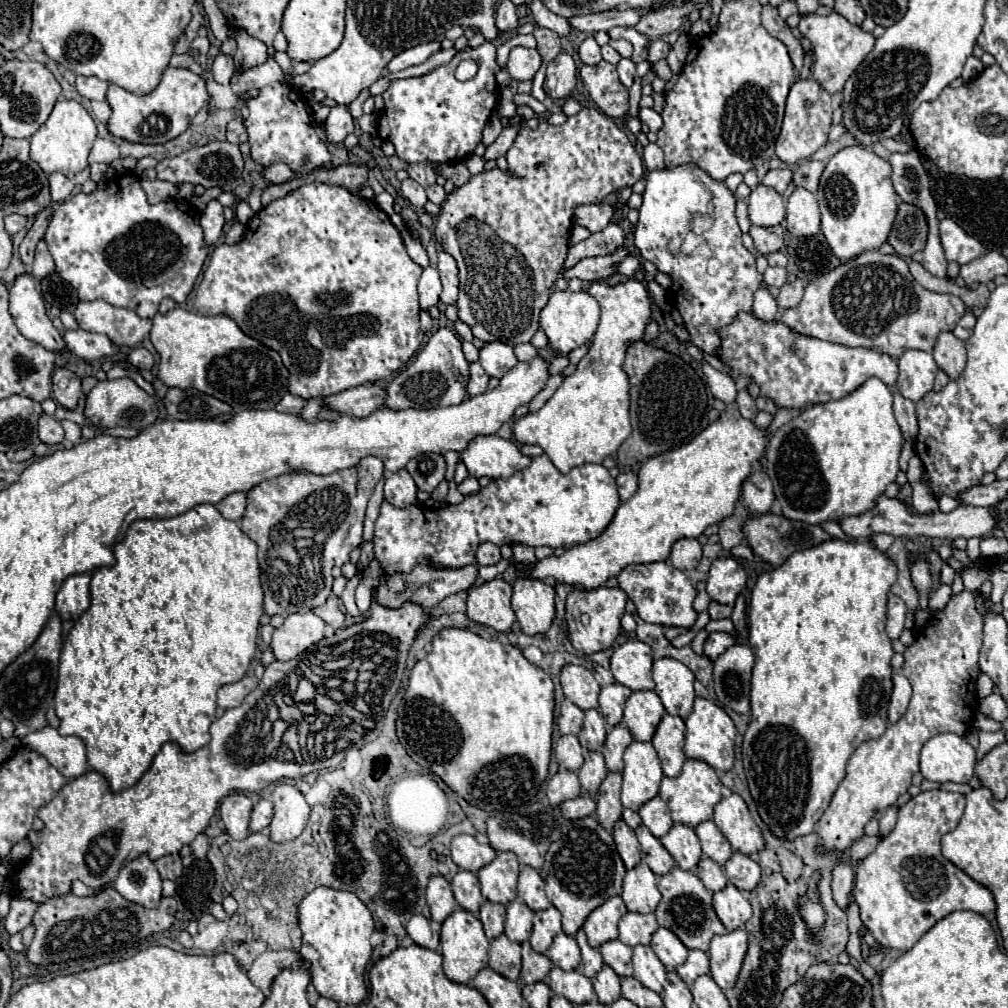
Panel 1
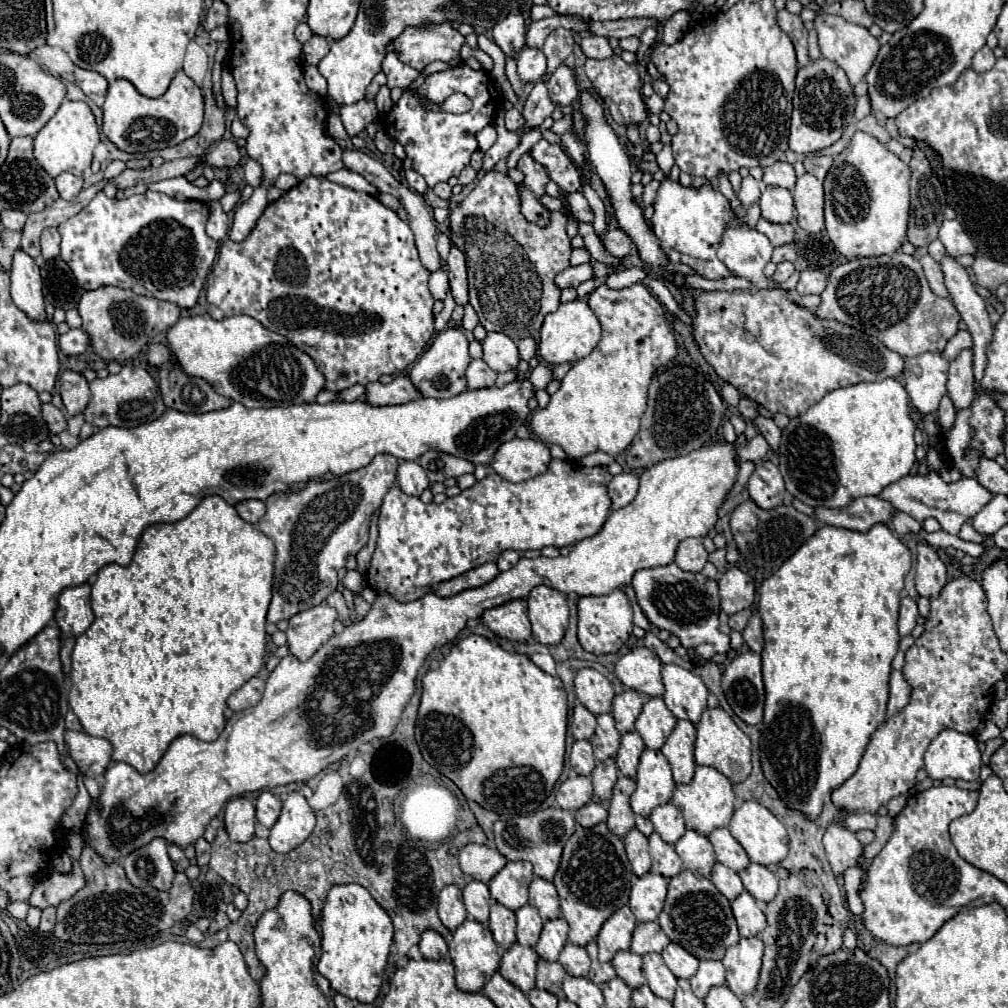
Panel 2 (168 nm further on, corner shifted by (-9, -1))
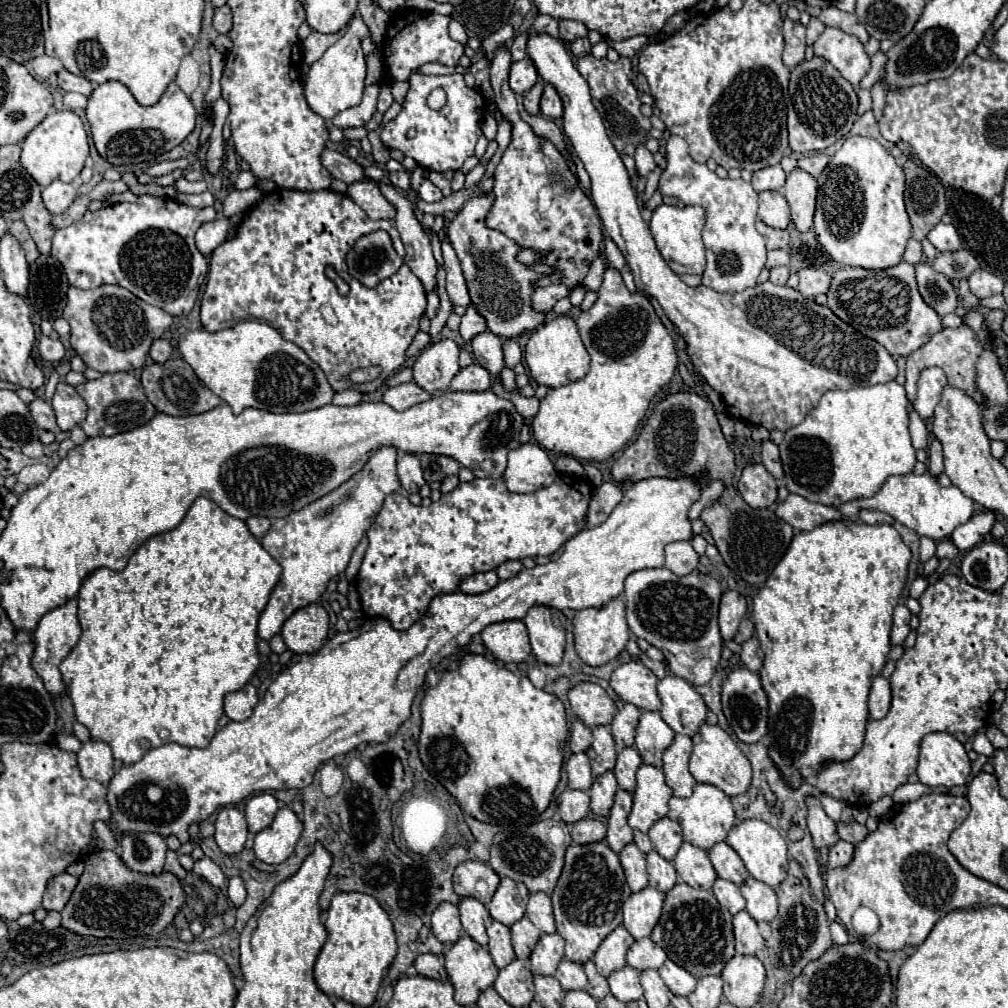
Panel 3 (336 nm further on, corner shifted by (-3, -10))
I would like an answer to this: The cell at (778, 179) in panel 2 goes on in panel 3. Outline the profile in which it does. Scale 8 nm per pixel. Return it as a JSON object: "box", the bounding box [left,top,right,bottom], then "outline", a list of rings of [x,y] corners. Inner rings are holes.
{"box":[751,166,787,192],"outline":[[[769,166],[763,170],[757,170],[751,178],[751,186],[761,192],[761,190],[783,190],[787,180],[787,174],[783,172],[783,168],[777,166]]]}

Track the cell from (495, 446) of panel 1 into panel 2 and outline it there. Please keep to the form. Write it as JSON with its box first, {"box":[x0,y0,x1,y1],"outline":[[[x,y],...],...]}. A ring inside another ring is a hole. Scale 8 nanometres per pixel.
{"box":[491,439,551,483],"outline":[[[511,439],[503,443],[491,461],[491,467],[497,475],[511,483],[527,481],[535,475],[541,475],[547,471],[547,465],[551,461],[549,449],[539,439]]]}

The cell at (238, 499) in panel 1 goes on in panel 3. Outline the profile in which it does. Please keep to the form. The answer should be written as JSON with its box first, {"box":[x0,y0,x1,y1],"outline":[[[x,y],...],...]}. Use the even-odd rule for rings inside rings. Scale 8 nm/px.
{"box":[245,516,271,538],"outline":[[[253,516],[253,518],[245,520],[245,522],[247,522],[247,526],[249,526],[251,534],[253,534],[253,536],[257,536],[257,538],[263,538],[263,536],[267,534],[267,530],[271,528],[271,520],[269,520],[269,518],[259,518],[259,516]]]}

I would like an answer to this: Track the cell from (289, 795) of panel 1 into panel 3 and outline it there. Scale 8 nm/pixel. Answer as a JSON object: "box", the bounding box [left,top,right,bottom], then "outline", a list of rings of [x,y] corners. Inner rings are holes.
{"box":[253,806,303,864],"outline":[[[289,806],[279,808],[273,824],[255,834],[253,852],[257,860],[265,864],[281,864],[293,854],[301,832],[303,824],[295,812]]]}

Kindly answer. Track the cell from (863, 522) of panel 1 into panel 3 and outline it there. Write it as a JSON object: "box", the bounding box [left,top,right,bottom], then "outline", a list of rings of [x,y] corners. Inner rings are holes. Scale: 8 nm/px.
{"box":[775,494,843,532],"outline":[[[789,494],[785,498],[785,502],[777,502],[775,514],[779,518],[783,518],[787,524],[791,524],[795,532],[813,530],[815,526],[819,526],[823,522],[843,518],[833,506],[813,504],[813,502],[805,500],[803,496],[793,496],[793,494]]]}

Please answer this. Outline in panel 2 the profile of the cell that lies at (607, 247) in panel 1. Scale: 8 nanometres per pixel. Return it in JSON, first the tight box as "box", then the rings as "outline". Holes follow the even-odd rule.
{"box":[603,229,631,259],"outline":[[[609,229],[607,235],[605,235],[603,245],[605,245],[605,249],[607,249],[611,255],[621,257],[621,259],[623,259],[623,257],[629,253],[629,249],[631,249],[631,245],[629,245],[629,235],[627,235],[625,231],[621,231],[621,229]]]}

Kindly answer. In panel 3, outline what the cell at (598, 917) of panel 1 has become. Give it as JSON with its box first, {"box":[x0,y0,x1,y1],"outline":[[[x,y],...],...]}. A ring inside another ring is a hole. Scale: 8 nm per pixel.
{"box":[593,928,633,976],"outline":[[[615,928],[599,946],[599,950],[593,956],[593,962],[601,976],[609,976],[615,970],[621,970],[625,966],[625,954],[633,946],[633,936],[623,928]]]}

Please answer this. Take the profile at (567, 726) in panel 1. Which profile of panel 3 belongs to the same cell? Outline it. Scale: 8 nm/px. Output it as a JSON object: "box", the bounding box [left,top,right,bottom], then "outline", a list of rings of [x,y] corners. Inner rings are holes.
{"box":[569,720,593,752],"outline":[[[573,720],[571,722],[571,740],[569,740],[569,748],[571,752],[585,752],[593,742],[593,734],[591,730],[581,722],[581,720]]]}

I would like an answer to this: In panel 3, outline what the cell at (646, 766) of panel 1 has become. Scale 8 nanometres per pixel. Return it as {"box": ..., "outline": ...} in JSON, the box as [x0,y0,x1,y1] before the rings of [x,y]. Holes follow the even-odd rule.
{"box":[629,764,673,832],"outline":[[[641,764],[637,770],[637,790],[633,792],[633,810],[629,816],[629,826],[647,832],[657,820],[665,818],[669,808],[667,802],[673,790],[665,784],[661,768]]]}

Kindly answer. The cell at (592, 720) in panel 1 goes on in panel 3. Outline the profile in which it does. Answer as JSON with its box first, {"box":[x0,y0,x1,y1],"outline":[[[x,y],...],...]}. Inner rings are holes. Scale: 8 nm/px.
{"box":[586,726,617,776],"outline":[[[609,726],[593,728],[593,738],[595,740],[586,753],[590,759],[593,776],[601,776],[615,768],[615,760],[617,760],[615,742]]]}

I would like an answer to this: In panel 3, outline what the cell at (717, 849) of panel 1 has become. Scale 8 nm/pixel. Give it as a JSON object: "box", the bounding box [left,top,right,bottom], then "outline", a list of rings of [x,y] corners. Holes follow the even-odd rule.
{"box":[709,842,749,886],"outline":[[[717,842],[709,850],[709,858],[711,858],[719,878],[723,878],[723,880],[729,880],[729,882],[739,886],[749,876],[743,860],[739,858],[739,854],[727,842]]]}

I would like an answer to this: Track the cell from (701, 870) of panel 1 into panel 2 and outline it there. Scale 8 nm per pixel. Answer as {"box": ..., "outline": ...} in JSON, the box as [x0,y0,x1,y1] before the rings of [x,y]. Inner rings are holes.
{"box":[711,863,743,901],"outline":[[[715,863],[711,881],[713,881],[713,885],[715,885],[729,901],[733,901],[733,899],[743,891],[743,883],[741,883],[739,875],[737,875],[733,869],[729,869],[729,867],[721,865],[721,863]]]}

